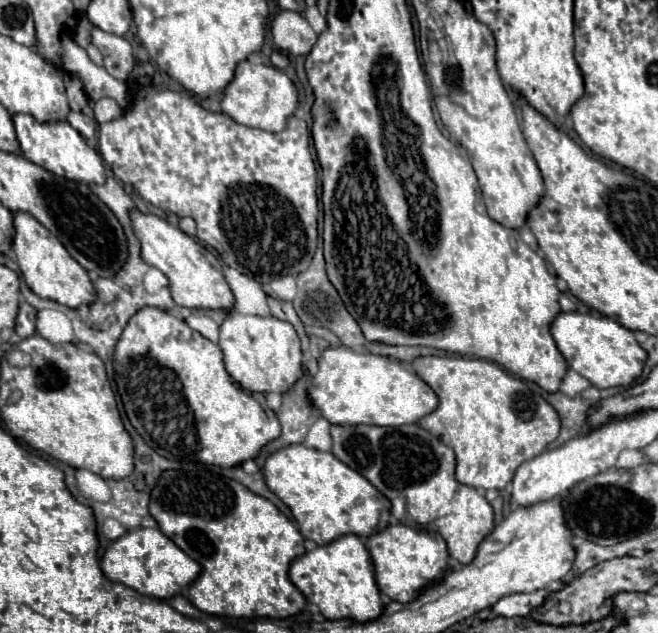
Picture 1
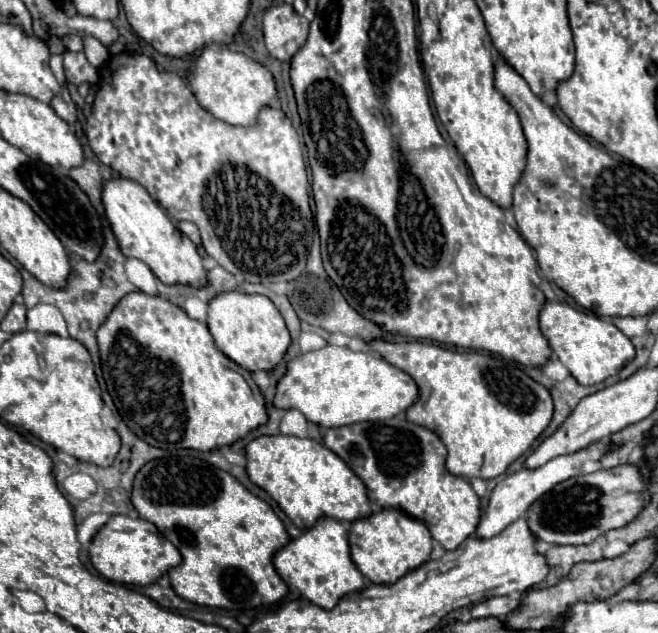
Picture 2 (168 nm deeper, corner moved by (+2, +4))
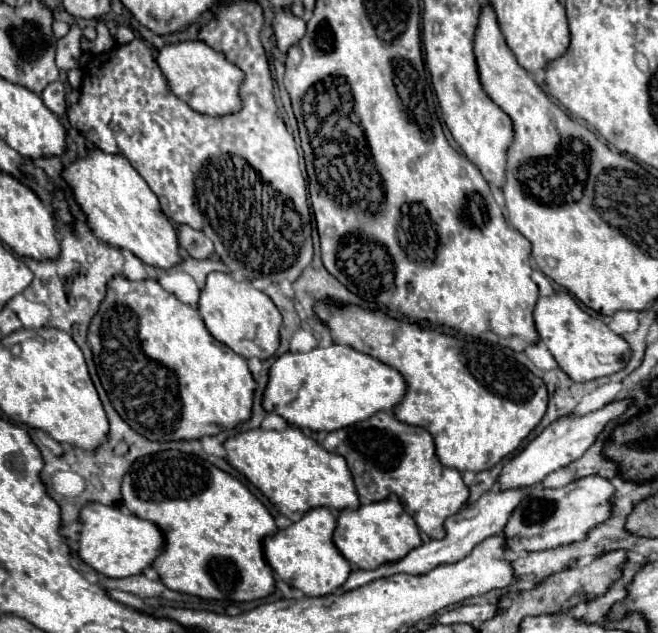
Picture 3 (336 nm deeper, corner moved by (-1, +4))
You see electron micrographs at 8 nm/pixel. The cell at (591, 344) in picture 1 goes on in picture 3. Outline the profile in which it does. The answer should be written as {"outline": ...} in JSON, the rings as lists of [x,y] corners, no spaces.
{"outline":[[[555,292],[551,296],[539,296],[533,312],[535,328],[539,338],[545,342],[553,358],[557,360],[559,368],[573,380],[573,382],[589,382],[601,376],[609,376],[619,372],[627,358],[631,358],[631,348],[627,342],[609,330],[609,326],[585,310],[577,306],[571,294]]]}

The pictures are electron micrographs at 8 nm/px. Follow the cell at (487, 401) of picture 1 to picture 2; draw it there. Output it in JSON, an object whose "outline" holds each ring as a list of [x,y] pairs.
{"outline":[[[374,340],[370,342],[370,346],[392,366],[404,370],[416,380],[420,388],[420,398],[414,406],[406,410],[406,418],[412,424],[424,426],[440,436],[440,440],[448,448],[446,470],[454,476],[490,480],[504,474],[512,462],[516,462],[522,454],[528,452],[528,448],[548,428],[552,420],[554,404],[550,392],[542,384],[526,376],[514,362],[506,362],[498,356],[478,352],[456,352],[426,342],[388,344],[384,340]]]}

